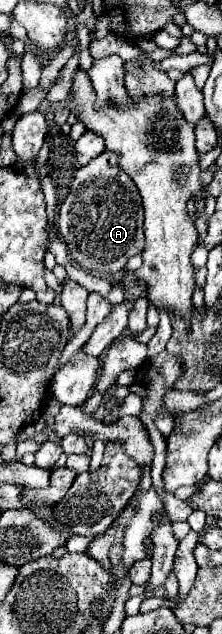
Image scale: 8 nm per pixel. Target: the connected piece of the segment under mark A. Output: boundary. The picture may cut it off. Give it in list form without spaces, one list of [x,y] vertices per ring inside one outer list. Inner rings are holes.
[[[105,150],[103,154],[99,154],[89,164],[77,170],[69,194],[59,206],[57,230],[63,236],[63,242],[67,244],[67,250],[79,268],[91,270],[91,274],[107,276],[125,270],[127,260],[143,252],[145,236],[141,220],[143,208],[137,186],[119,168],[117,156]],[[97,208],[105,208],[109,210],[109,214],[105,214],[103,218],[103,212],[101,216],[95,212]]]

